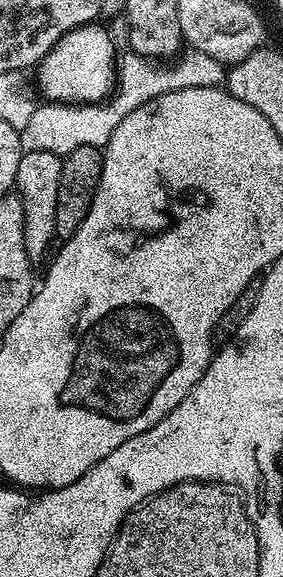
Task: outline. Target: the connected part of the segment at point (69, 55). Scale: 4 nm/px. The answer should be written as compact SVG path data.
M91 23L70 29L38 63L38 85L48 96L45 98L61 104L99 104L113 92L118 59L114 41L101 25Z

